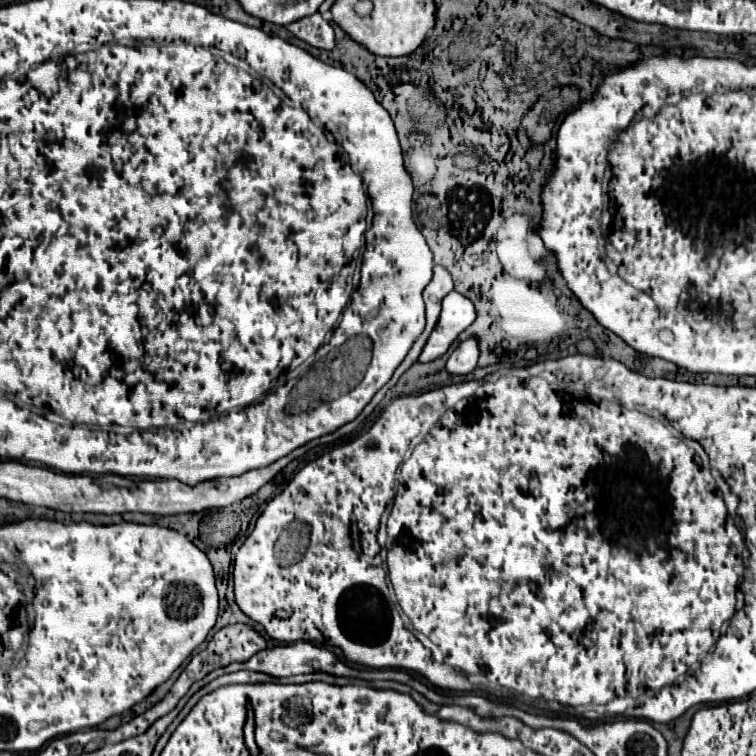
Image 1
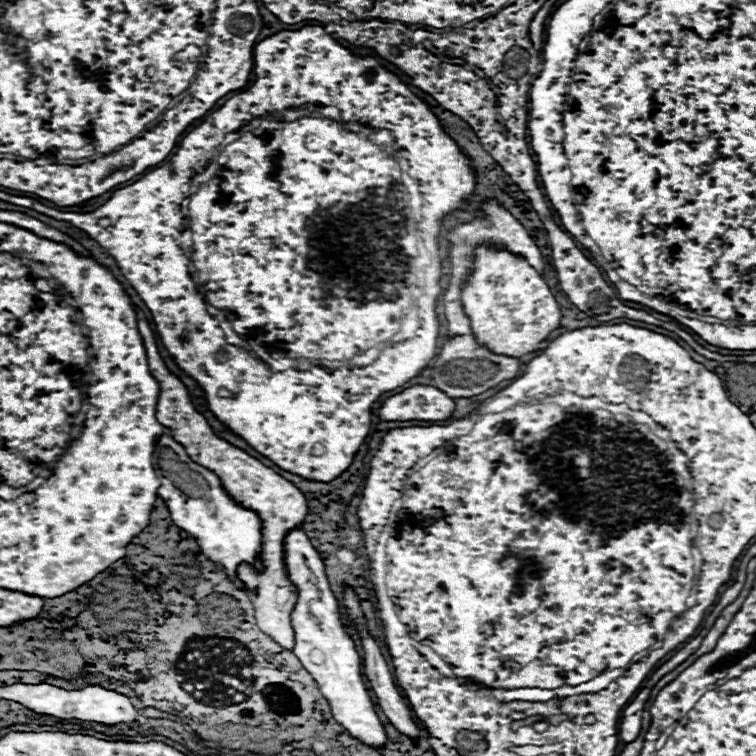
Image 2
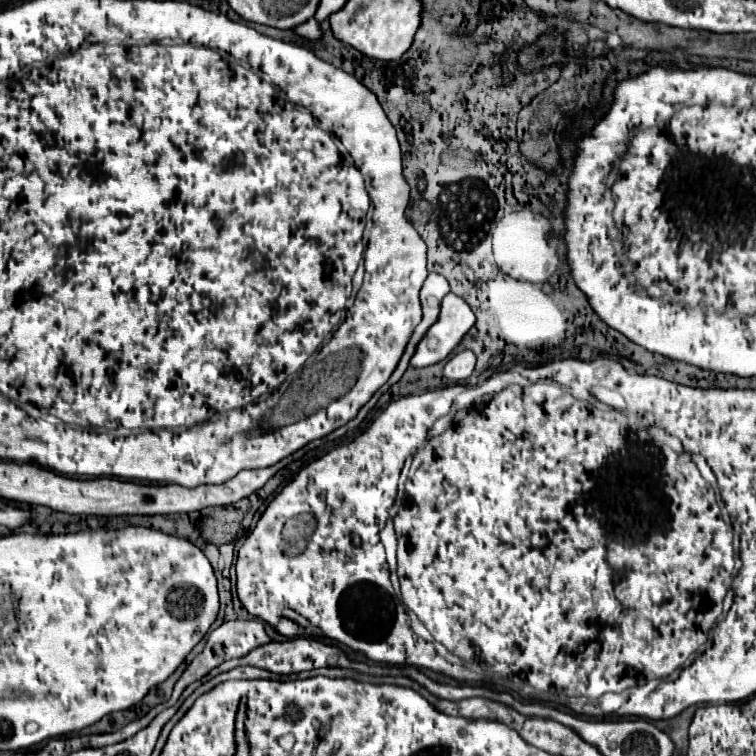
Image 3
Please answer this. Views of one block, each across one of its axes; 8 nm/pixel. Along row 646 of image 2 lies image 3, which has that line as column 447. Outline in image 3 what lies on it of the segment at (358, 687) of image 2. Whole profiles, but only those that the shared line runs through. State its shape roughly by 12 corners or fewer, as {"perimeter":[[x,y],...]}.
{"perimeter":[[456,294],[442,300],[434,326],[418,342],[412,368],[444,360],[474,326]]}

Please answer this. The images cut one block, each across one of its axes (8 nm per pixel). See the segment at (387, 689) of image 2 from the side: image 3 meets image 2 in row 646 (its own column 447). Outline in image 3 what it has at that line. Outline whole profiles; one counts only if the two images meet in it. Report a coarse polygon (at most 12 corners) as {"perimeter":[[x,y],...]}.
{"perimeter":[[458,352],[444,366],[450,380],[466,380],[476,364],[474,352]]}

